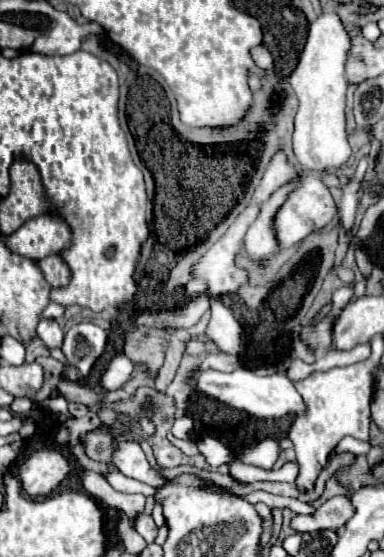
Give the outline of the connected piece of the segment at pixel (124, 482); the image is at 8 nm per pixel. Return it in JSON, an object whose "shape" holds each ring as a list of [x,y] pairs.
{"shape":[[[113,469],[109,475],[105,475],[107,481],[121,493],[143,493],[145,497],[155,497],[155,487],[147,485],[147,483],[141,483],[141,481],[135,481],[131,477],[125,477],[119,469]]]}

